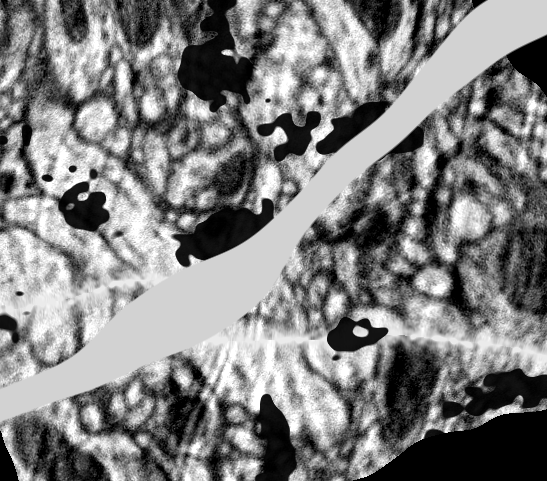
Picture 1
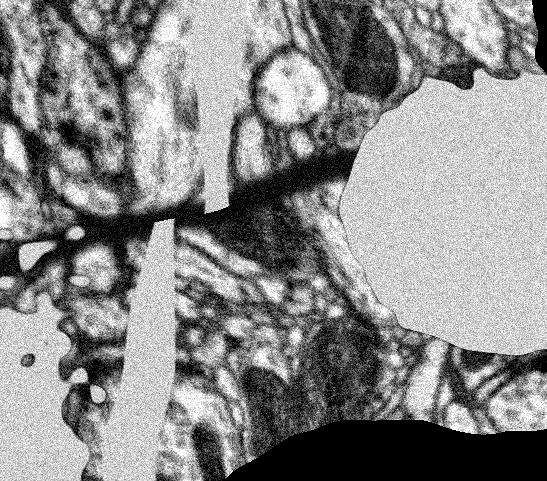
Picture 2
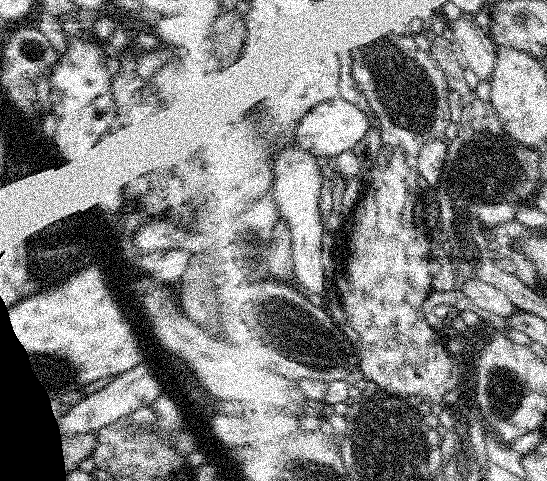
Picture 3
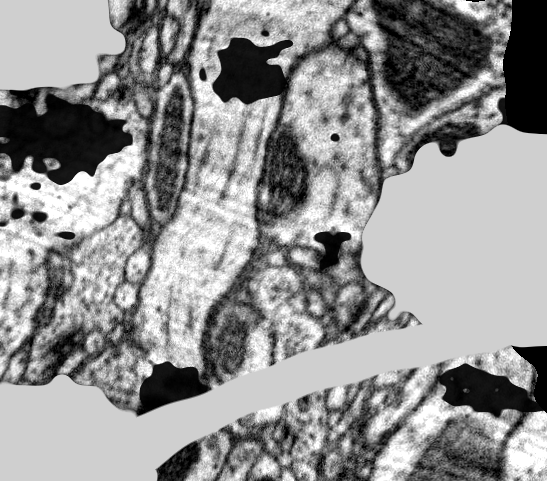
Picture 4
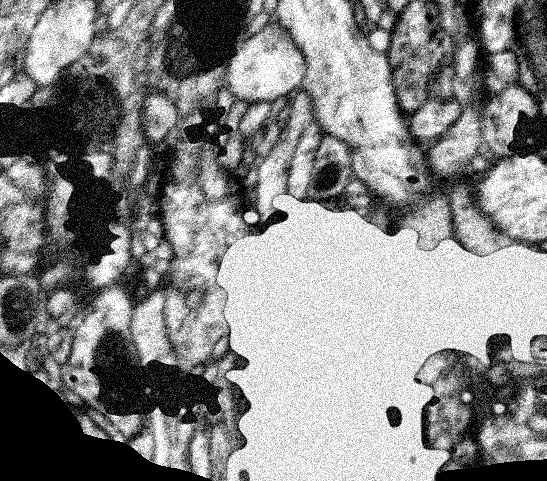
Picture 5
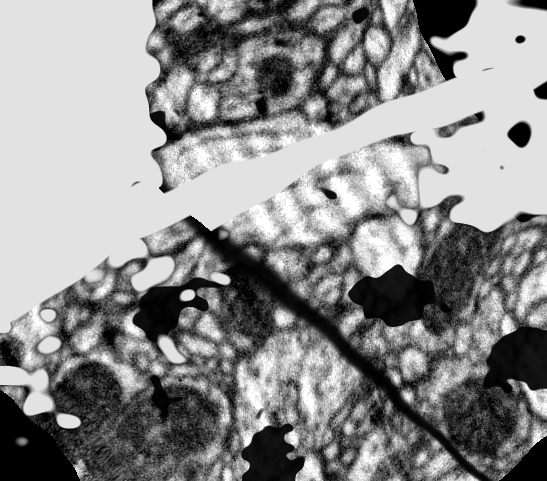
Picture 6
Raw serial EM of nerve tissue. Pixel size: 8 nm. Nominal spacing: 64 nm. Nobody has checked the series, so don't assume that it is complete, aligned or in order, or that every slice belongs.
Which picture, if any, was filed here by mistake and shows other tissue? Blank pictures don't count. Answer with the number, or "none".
4

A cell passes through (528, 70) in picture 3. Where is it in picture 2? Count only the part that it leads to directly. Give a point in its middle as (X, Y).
(468, 16)

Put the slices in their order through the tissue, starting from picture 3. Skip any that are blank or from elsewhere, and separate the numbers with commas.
3, 2, 5, 6, 1

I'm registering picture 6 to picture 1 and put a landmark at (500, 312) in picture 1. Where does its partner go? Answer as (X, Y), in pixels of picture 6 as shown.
(464, 367)

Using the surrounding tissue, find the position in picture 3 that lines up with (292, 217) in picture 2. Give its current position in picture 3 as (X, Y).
(345, 339)

